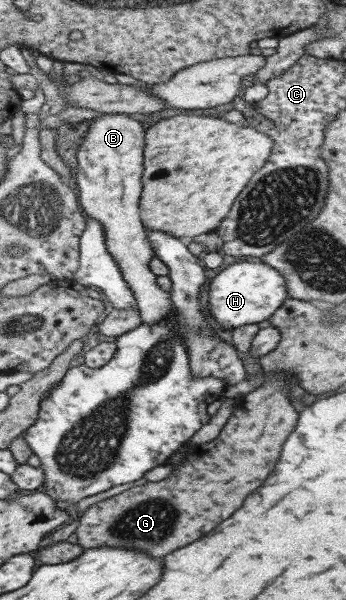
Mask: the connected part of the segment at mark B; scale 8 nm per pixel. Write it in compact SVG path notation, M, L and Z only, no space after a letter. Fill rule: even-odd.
M104 113L96 117L77 150L75 182L80 188L80 204L84 206L84 211L90 218L100 220L106 229L108 249L120 263L127 282L135 292L143 324L172 321L174 317L170 292L160 288L156 274L150 270L150 261L156 252L141 218L146 132L147 129L134 115Z

